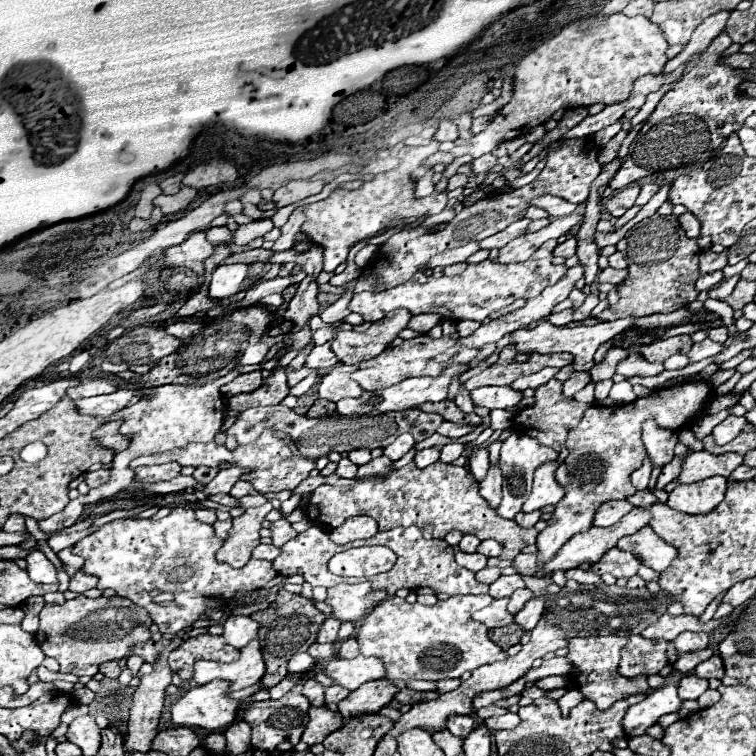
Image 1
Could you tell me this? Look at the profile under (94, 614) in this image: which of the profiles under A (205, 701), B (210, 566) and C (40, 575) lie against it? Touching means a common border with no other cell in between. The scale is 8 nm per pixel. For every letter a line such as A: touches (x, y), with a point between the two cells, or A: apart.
A: apart
B: touches (138, 606)
C: apart

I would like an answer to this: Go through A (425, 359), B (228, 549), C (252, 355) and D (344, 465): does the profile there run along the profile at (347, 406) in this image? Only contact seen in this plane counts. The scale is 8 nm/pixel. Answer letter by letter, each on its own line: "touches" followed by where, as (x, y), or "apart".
A: touches (416, 376)
B: apart
C: apart
D: apart

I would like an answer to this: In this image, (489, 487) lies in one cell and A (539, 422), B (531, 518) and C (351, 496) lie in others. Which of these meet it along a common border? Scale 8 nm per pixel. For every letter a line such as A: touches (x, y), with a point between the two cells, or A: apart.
A: apart
B: apart
C: touches (484, 498)

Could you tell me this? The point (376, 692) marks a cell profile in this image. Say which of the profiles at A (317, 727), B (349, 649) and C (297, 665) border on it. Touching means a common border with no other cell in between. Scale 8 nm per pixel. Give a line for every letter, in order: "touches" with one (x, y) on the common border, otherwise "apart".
A: touches (341, 715)
B: apart
C: apart

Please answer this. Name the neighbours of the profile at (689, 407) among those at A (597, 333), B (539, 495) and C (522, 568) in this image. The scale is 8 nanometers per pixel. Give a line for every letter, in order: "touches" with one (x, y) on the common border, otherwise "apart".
A: apart
B: touches (560, 484)
C: touches (536, 564)

